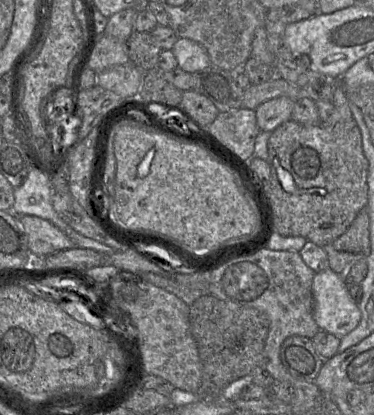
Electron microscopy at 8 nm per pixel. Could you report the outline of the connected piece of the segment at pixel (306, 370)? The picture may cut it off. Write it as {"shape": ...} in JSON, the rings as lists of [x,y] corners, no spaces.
{"shape":[[[291,336],[280,348],[280,359],[285,369],[295,378],[315,381],[325,360],[317,353],[312,339]]]}

